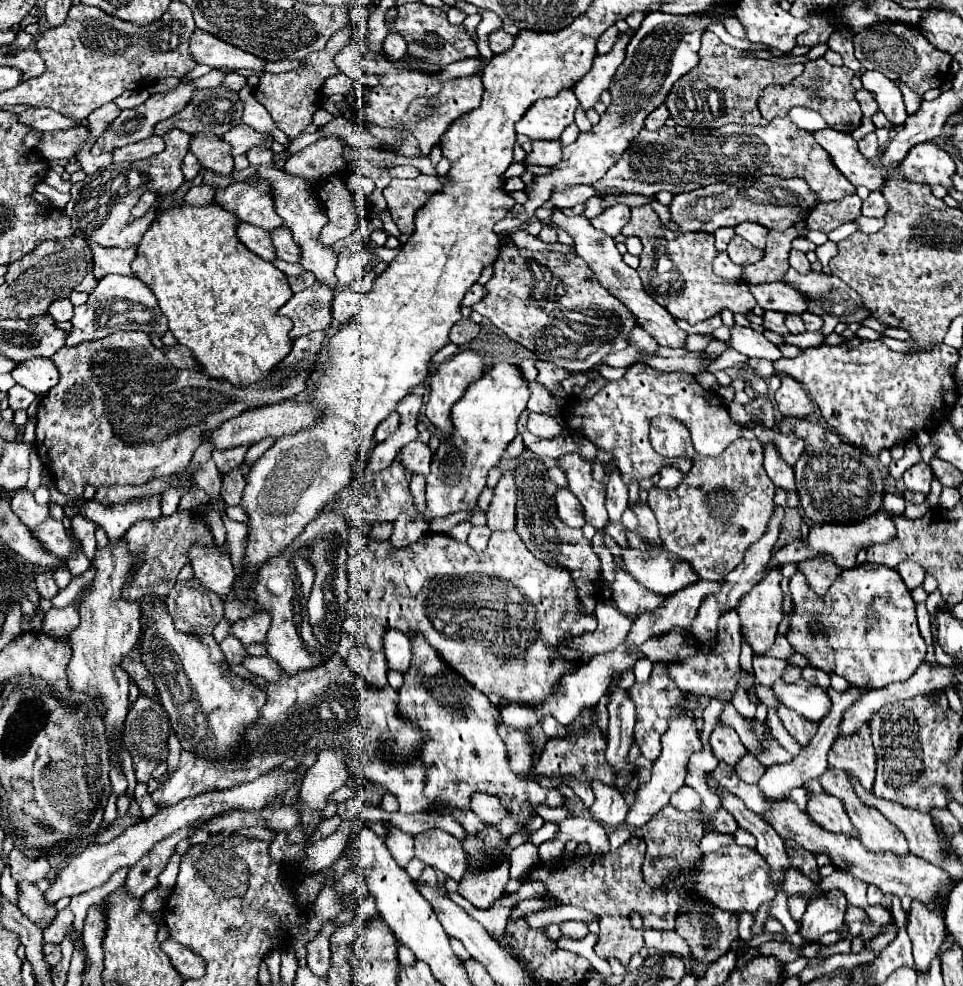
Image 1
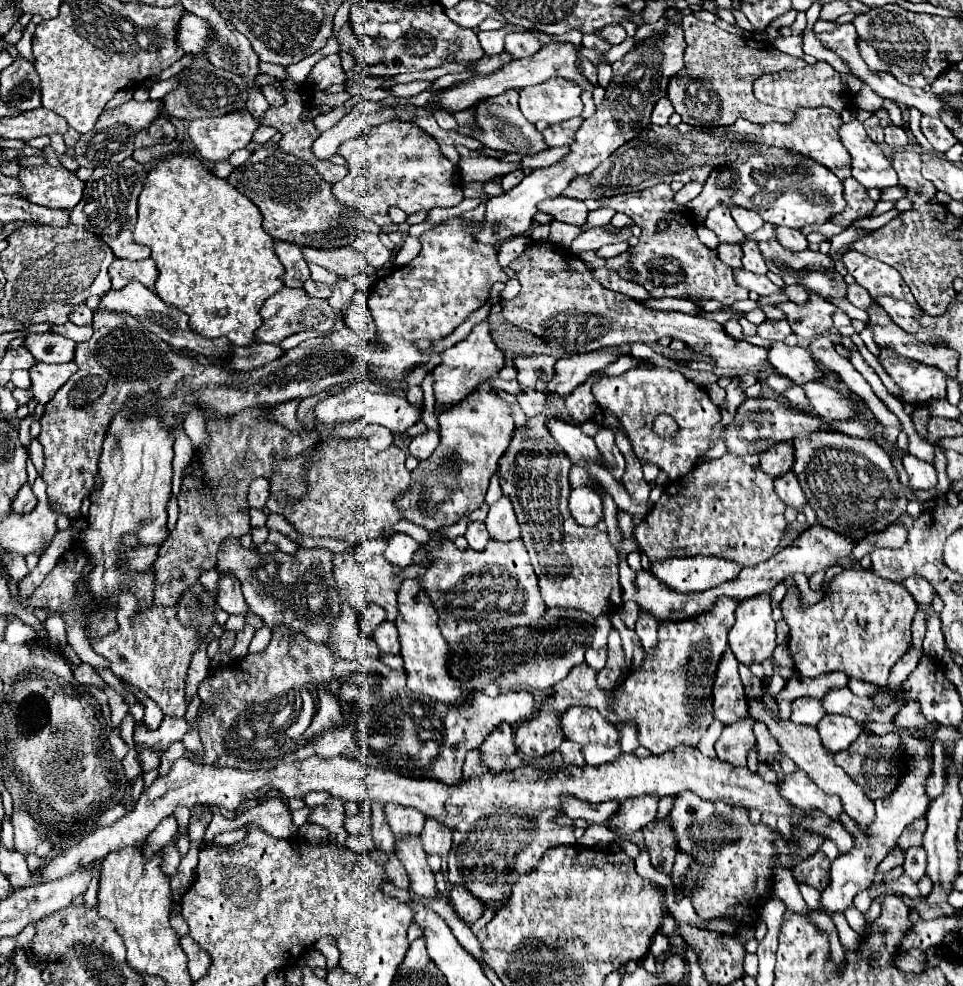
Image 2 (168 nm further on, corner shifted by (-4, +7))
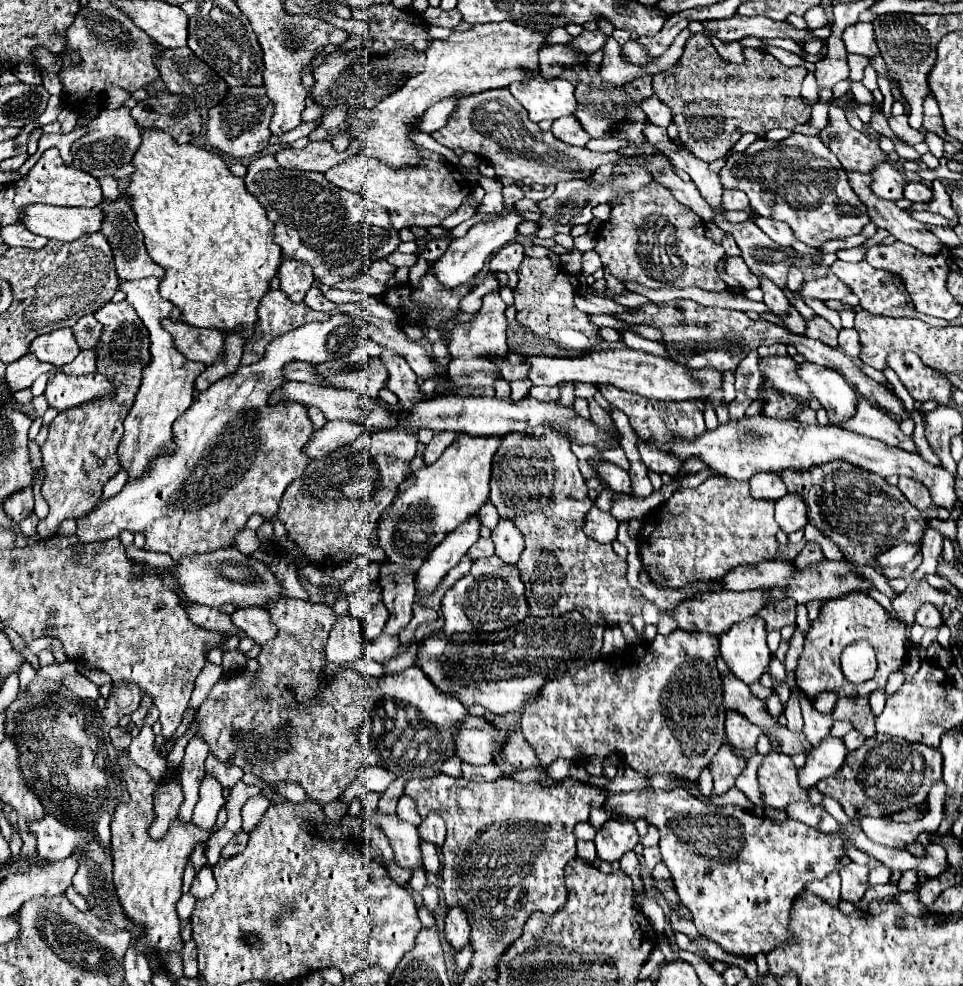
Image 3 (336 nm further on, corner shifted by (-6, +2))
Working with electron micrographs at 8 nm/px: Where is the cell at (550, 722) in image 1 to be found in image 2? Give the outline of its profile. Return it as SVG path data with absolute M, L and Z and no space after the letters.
M573 706L563 716L565 738L581 746L597 742L603 746L617 746L619 734L613 724L609 724L597 710Z

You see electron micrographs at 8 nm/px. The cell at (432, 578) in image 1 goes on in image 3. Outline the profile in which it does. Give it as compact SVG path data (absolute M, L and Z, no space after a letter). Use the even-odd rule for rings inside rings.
M497 555L489 559L473 561L471 571L465 577L457 579L457 583L451 589L447 589L441 601L441 609L445 619L443 633L447 637L461 631L465 633L501 631L517 621L523 621L531 611L525 597L525 583L519 575L519 567L503 563ZM465 599L467 599L467 605L465 605Z

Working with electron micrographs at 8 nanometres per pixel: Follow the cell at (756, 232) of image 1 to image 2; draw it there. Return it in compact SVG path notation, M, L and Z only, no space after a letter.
M733 206L733 208L731 208L731 214L733 214L733 218L735 218L735 222L737 222L737 226L739 226L739 230L741 230L743 234L751 234L751 232L755 232L757 228L763 226L761 216L759 216L757 212L753 212L753 210Z

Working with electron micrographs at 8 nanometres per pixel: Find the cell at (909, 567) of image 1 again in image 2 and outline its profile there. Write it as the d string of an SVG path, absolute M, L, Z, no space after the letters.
M911 576L911 578L905 580L903 586L913 594L919 608L927 608L927 606L933 604L933 588L931 588L931 584L927 580L923 580L919 576Z

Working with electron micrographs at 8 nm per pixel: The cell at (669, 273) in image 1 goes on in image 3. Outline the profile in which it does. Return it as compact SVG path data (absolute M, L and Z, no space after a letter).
M649 183L645 189L635 191L635 193L627 193L621 201L611 203L613 211L609 221L605 221L599 227L599 235L597 235L597 251L601 255L601 263L605 269L609 269L609 273L621 281L621 283L637 283L637 285L645 285L649 289L663 289L663 287L699 287L705 291L713 291L713 293L743 293L741 289L733 289L727 283L723 283L715 271L715 263L719 261L719 257L723 257L723 247L719 243L709 241L703 235L705 223L699 221L699 217L687 209L685 205L681 205L667 187L659 185L659 183Z

